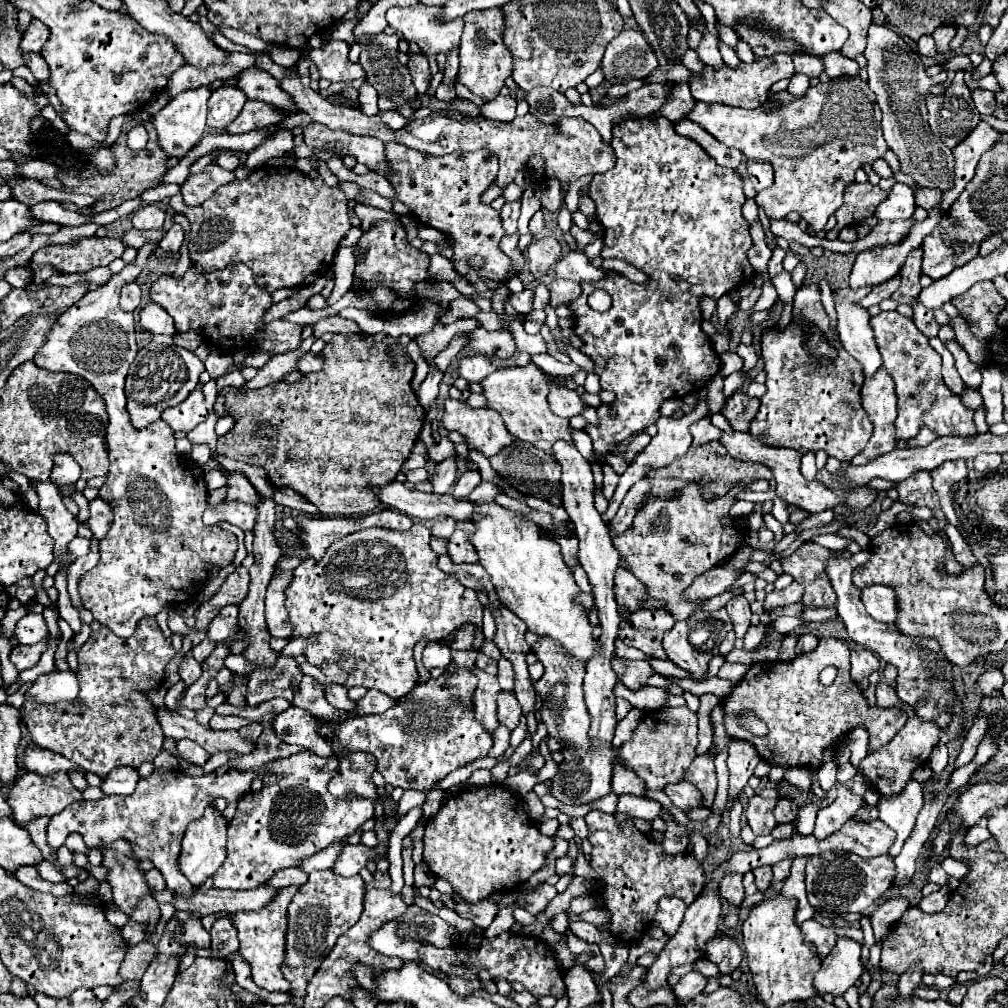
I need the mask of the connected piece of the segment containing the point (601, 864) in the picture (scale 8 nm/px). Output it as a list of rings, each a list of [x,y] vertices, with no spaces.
[[[592,810],[586,816],[588,824],[588,840],[592,842],[592,860],[590,866],[602,878],[602,890],[598,890],[598,898],[602,906],[612,914],[610,922],[604,926],[610,934],[618,936],[624,944],[638,942],[658,908],[658,898],[676,896],[686,904],[702,892],[704,888],[704,872],[688,852],[684,856],[666,856],[658,842],[648,840],[648,836],[640,834],[634,822],[628,818],[624,822],[616,822],[614,814],[606,814],[600,810]]]

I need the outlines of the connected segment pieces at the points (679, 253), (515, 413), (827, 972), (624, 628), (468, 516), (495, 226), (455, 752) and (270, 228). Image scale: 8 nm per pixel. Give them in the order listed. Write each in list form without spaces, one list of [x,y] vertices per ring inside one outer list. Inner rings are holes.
[[[632,116],[622,120],[614,126],[612,148],[616,150],[616,166],[610,172],[596,174],[588,184],[588,194],[596,202],[596,218],[604,228],[604,248],[600,256],[626,260],[646,272],[652,280],[645,286],[624,276],[610,275],[602,282],[584,282],[580,284],[582,296],[570,304],[576,316],[576,334],[584,340],[582,352],[594,360],[602,390],[616,394],[614,404],[596,408],[598,424],[588,424],[596,456],[608,456],[620,442],[642,432],[648,424],[654,424],[664,400],[696,392],[706,386],[704,382],[718,374],[720,357],[714,352],[710,338],[702,332],[698,300],[700,296],[720,298],[754,278],[754,268],[748,264],[746,256],[754,242],[750,238],[748,222],[742,216],[746,196],[738,172],[720,168],[700,144],[676,134],[674,124],[664,116],[654,120]],[[596,288],[604,288],[612,296],[612,308],[608,312],[600,314],[588,306],[586,300]],[[610,412],[616,412],[614,420],[608,418]]]
[[[534,364],[500,368],[494,374],[486,376],[486,380],[482,382],[482,388],[484,388],[484,396],[488,398],[488,408],[496,410],[502,416],[502,420],[512,436],[534,444],[536,448],[544,450],[546,454],[554,454],[552,444],[556,440],[574,444],[572,428],[568,426],[570,422],[566,418],[558,418],[550,410],[550,406],[546,402],[548,388],[544,388],[542,370],[538,370]]]
[[[838,936],[832,952],[822,960],[822,968],[816,974],[818,994],[830,992],[832,996],[842,996],[856,980],[862,976],[864,966],[860,962],[862,944],[854,938]]]
[[[638,610],[634,612],[628,620],[620,622],[620,632],[618,636],[628,644],[634,646],[654,658],[668,660],[660,636],[672,628],[676,620],[666,610]]]
[[[392,482],[384,488],[376,488],[376,494],[386,506],[420,520],[436,520],[442,516],[454,520],[472,520],[476,508],[476,502],[470,502],[466,498],[456,500],[450,494],[442,494],[442,496],[434,492],[424,494],[418,490],[410,490],[406,488],[406,484],[400,482]]]
[[[386,144],[388,162],[392,164],[392,172],[388,180],[398,192],[398,200],[404,202],[412,214],[424,226],[438,228],[446,232],[454,240],[454,268],[468,278],[468,282],[476,282],[478,278],[506,280],[510,276],[512,260],[500,252],[498,242],[504,236],[500,214],[480,202],[480,194],[494,182],[498,172],[498,160],[492,152],[476,150],[476,152],[454,152],[442,158],[434,158],[402,144]],[[480,256],[484,260],[482,268],[468,266],[468,258]]]
[[[454,660],[448,668],[454,672],[446,672],[440,678],[430,677],[406,698],[398,700],[388,712],[354,716],[336,724],[334,736],[340,746],[346,752],[372,752],[378,760],[378,772],[384,776],[384,782],[402,790],[430,790],[452,770],[488,756],[492,736],[488,736],[472,716],[476,676],[472,668],[458,666]],[[454,700],[460,700],[464,708],[452,704]]]
[[[262,166],[246,180],[232,180],[226,186],[220,186],[202,206],[196,208],[184,206],[182,194],[178,192],[170,198],[170,206],[176,212],[186,214],[190,220],[190,260],[202,272],[226,268],[232,262],[244,262],[254,272],[256,284],[270,294],[278,288],[308,286],[332,270],[332,258],[338,250],[338,242],[352,228],[348,216],[348,198],[344,192],[336,186],[326,186],[320,176],[310,178],[308,174],[290,166]]]

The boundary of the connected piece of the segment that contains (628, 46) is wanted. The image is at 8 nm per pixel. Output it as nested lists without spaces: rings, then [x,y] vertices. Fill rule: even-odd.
[[[622,30],[608,46],[602,58],[602,68],[610,84],[646,78],[656,70],[656,54],[642,32]]]

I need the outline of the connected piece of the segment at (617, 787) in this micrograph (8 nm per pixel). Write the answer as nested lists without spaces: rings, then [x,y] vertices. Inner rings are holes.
[[[614,748],[614,770],[612,770],[612,792],[614,794],[634,794],[646,798],[646,782],[622,762],[620,752]]]

